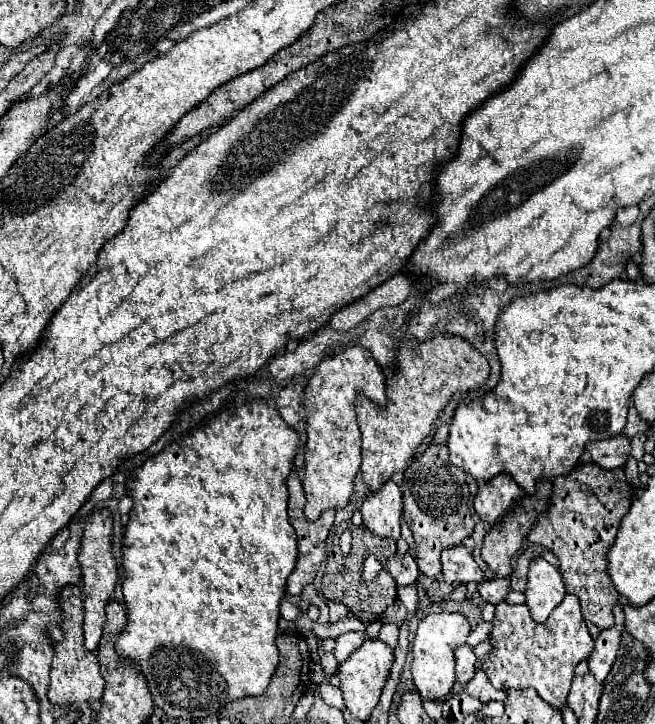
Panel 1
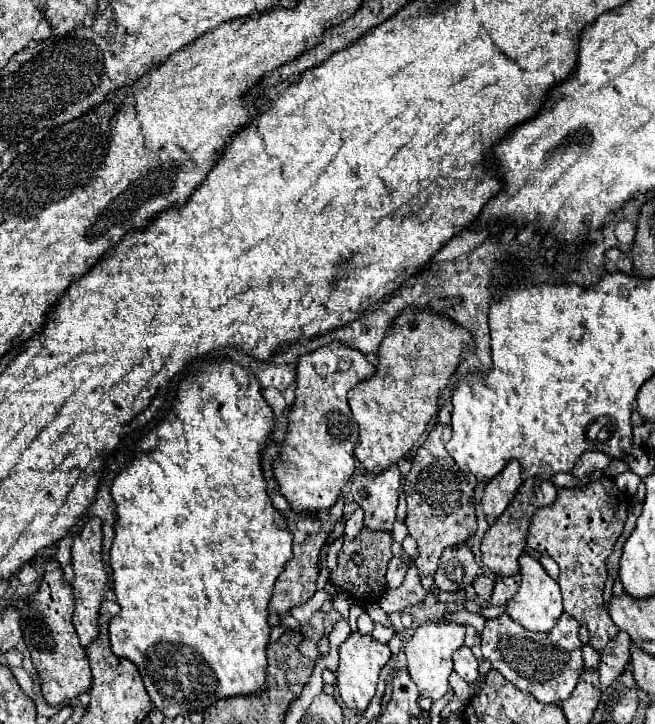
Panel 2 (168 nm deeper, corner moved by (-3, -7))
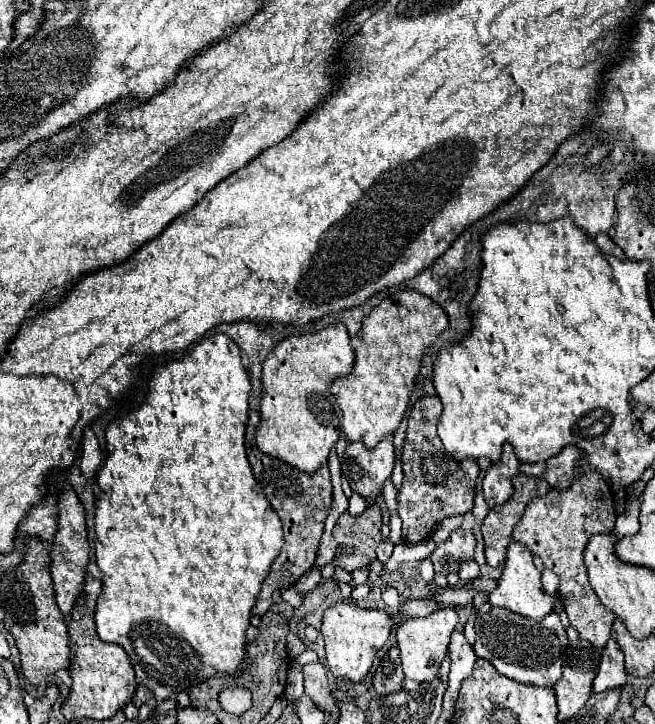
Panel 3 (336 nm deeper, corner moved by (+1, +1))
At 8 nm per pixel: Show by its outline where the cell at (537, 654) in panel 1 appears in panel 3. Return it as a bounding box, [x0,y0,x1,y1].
[475,608,569,686]

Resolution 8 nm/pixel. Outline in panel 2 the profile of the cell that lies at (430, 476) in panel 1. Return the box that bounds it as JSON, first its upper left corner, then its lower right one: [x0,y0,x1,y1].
[403,424,477,576]

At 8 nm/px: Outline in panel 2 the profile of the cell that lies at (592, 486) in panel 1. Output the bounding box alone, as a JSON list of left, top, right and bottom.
[527,476,629,654]

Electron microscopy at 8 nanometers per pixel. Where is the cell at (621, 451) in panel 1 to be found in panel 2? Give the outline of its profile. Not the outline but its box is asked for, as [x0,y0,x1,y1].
[571,452,611,480]

